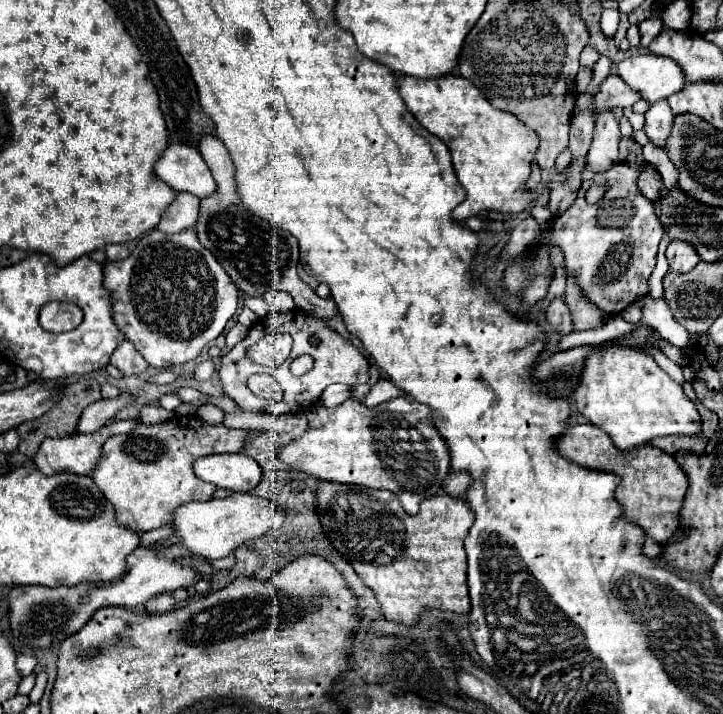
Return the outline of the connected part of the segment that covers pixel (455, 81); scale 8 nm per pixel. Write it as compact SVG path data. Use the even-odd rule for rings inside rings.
M397 74L397 90L419 124L439 136L451 150L457 180L465 190L463 204L453 210L455 220L461 222L481 210L517 214L529 208L529 194L525 194L523 182L529 178L529 166L537 150L537 134L533 130L523 126L513 114L493 108L469 80L457 74L429 80Z

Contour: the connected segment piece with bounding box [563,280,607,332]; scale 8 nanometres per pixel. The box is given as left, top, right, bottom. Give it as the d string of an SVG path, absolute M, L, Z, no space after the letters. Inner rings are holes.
M567 280L567 288L565 288L565 304L569 306L571 310L571 320L573 320L573 330L579 332L579 330L591 330L591 328L597 328L601 324L605 324L607 320L607 314L599 312L597 306L589 304L581 290L575 286L573 280Z

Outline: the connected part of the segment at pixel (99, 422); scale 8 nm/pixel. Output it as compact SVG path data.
M121 394L117 398L111 400L99 400L89 404L83 410L83 416L79 420L77 432L81 434L89 434L89 432L97 432L99 428L103 428L111 418L115 418L115 414L123 408L129 408L129 404L133 404L133 396L131 394Z

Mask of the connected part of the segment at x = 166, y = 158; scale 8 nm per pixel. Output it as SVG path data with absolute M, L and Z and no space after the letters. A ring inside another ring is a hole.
M169 142L163 150L155 164L155 174L173 190L189 192L197 198L205 198L217 188L199 150L193 150L193 146L177 146L177 142Z

